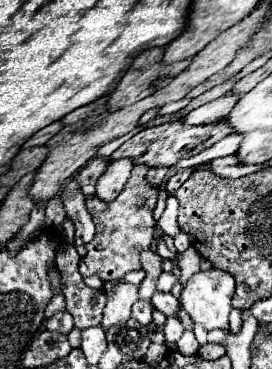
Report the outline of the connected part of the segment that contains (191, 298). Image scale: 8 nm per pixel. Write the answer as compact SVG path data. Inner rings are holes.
M211 268L211 270L201 270L197 272L195 276L189 278L187 286L183 288L183 294L181 294L181 304L183 308L189 312L191 320L195 324L203 324L207 330L213 330L213 328L221 328L221 330L227 330L229 328L229 312L233 310L231 306L231 298L235 294L235 280L229 272L223 272L223 270L217 270L217 268Z

